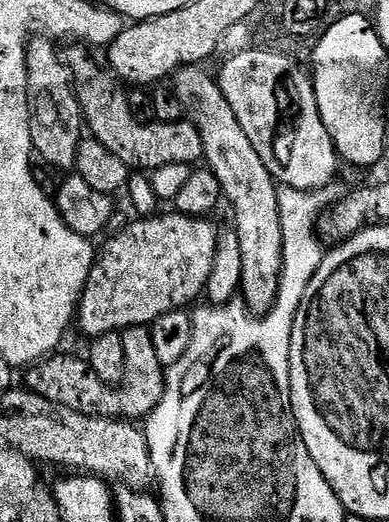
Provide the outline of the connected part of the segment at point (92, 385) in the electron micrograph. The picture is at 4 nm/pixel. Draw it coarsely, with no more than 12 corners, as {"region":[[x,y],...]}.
{"region":[[126,328],[125,373],[103,382],[88,359],[50,355],[24,387],[67,410],[141,422],[167,369],[149,328]]}

